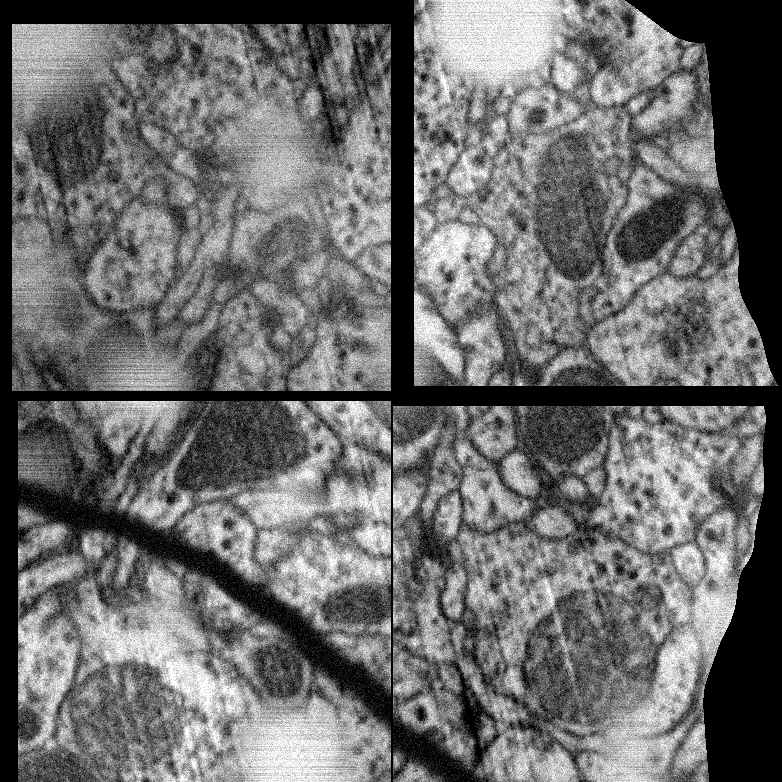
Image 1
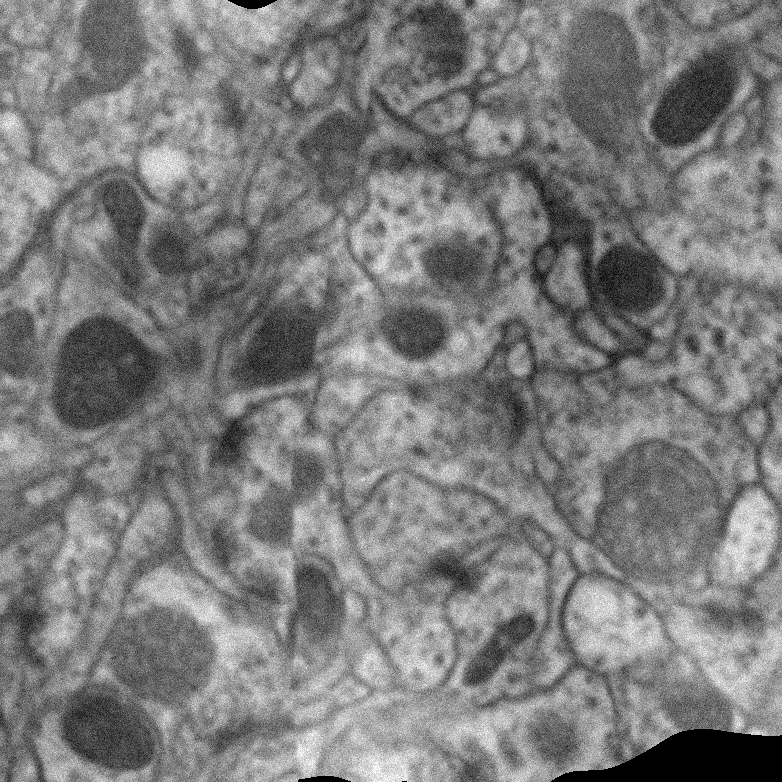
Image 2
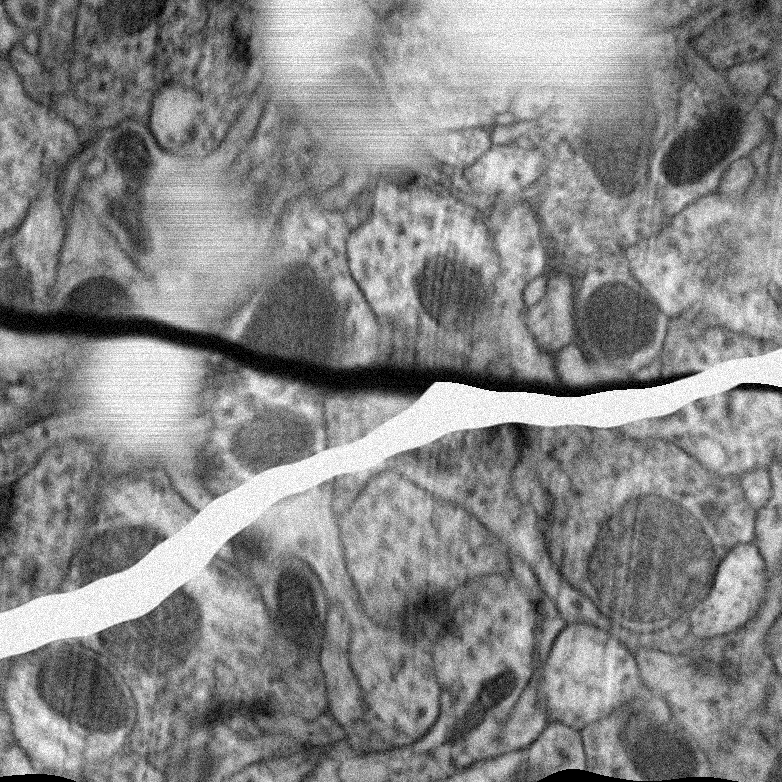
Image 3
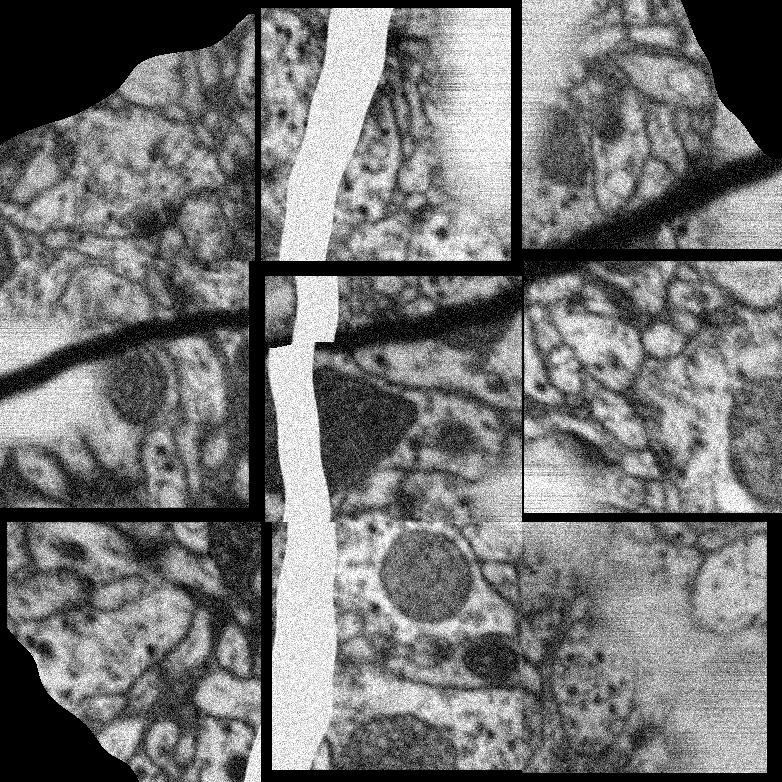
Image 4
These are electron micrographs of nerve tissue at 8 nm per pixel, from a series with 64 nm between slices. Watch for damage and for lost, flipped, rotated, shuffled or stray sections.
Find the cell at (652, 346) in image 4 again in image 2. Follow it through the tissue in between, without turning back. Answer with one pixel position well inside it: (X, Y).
(733, 348)

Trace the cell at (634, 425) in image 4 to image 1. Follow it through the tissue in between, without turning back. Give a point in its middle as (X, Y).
(454, 602)

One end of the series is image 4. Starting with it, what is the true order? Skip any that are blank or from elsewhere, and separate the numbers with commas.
4, 1, 3, 2

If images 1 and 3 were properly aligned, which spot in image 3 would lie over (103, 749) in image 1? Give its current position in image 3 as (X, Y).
(124, 650)

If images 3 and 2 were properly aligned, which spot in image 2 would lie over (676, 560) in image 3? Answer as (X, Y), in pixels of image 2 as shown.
(685, 508)

